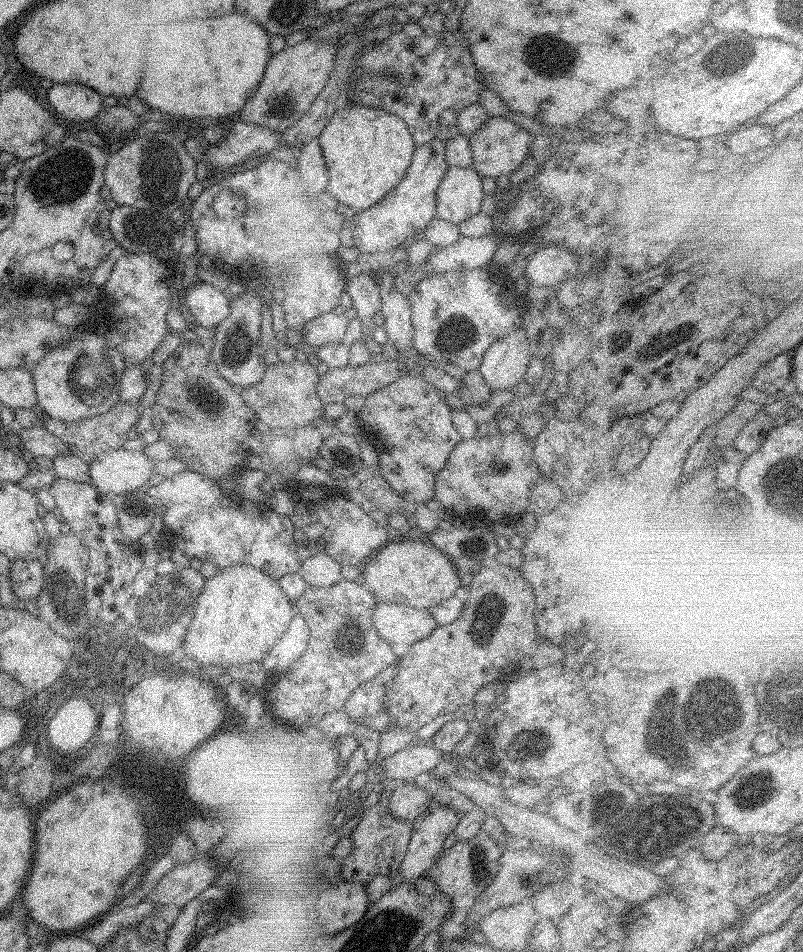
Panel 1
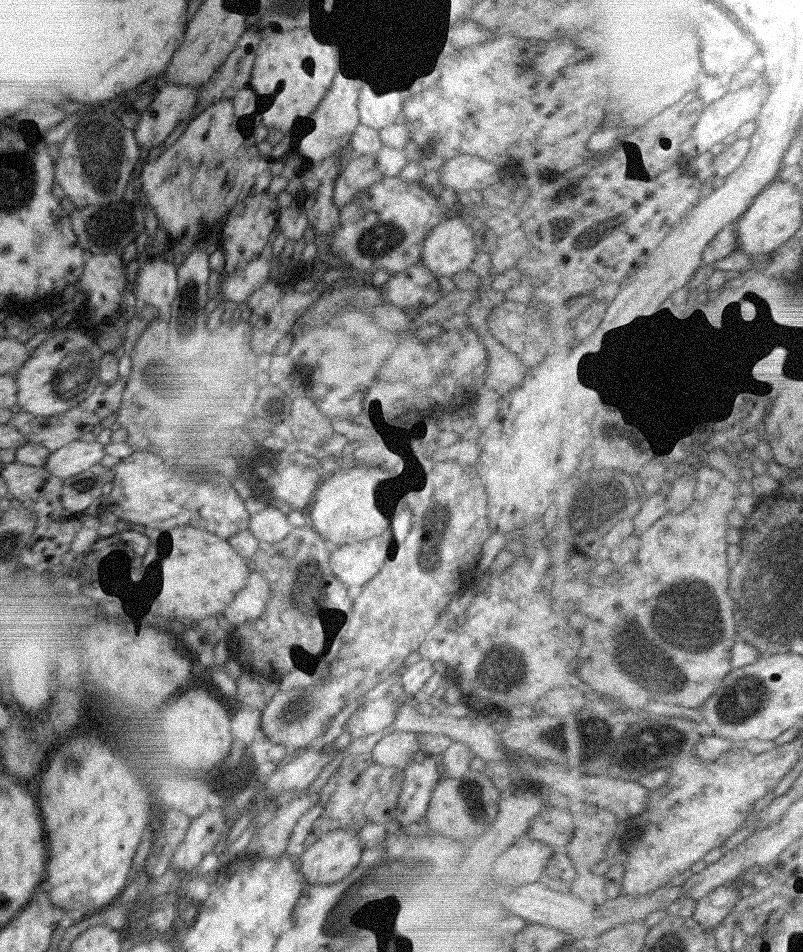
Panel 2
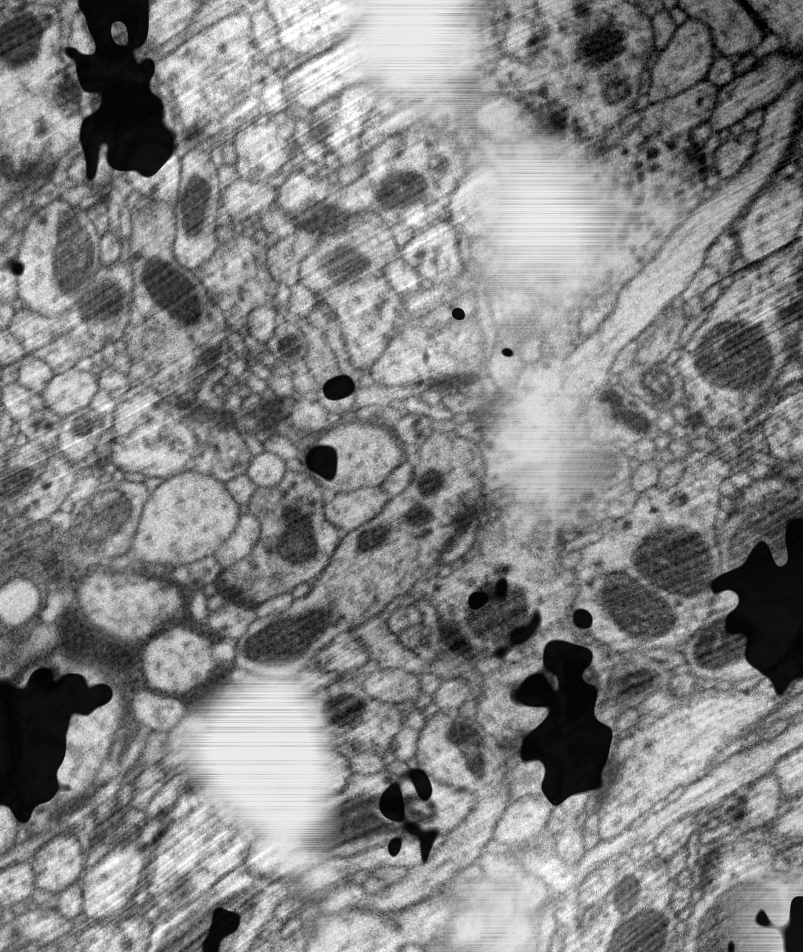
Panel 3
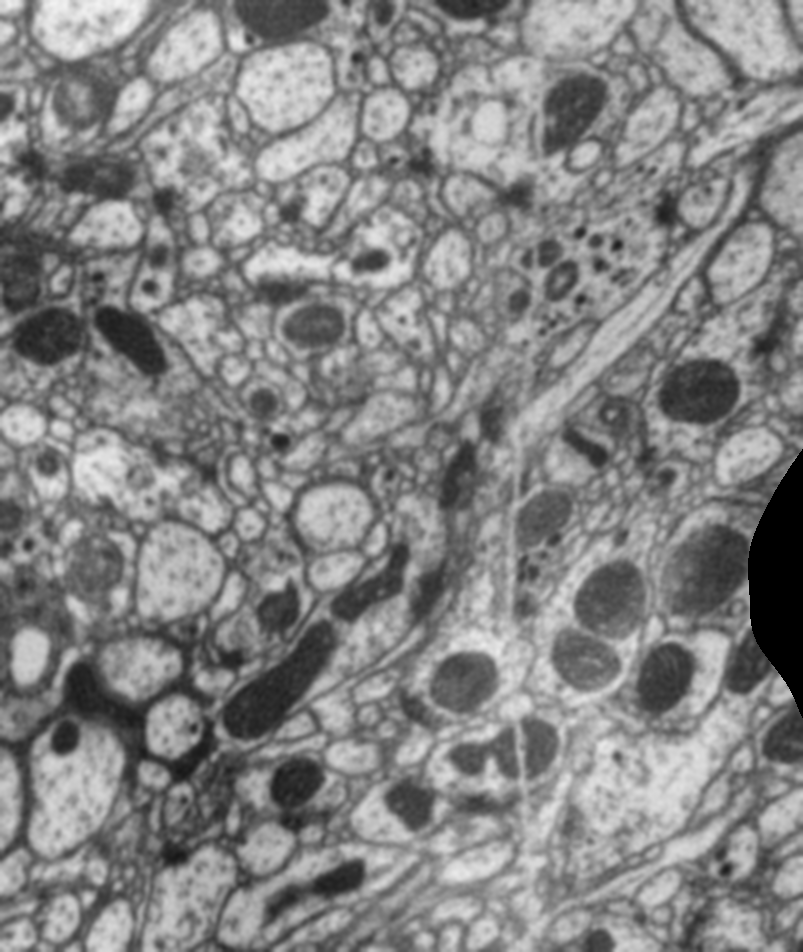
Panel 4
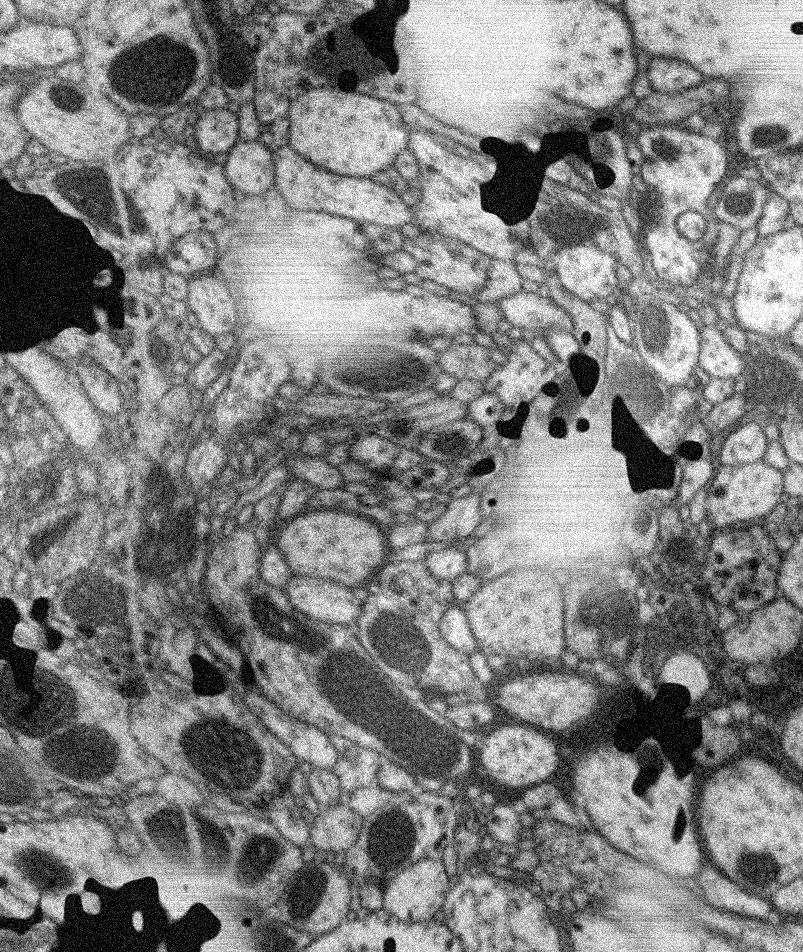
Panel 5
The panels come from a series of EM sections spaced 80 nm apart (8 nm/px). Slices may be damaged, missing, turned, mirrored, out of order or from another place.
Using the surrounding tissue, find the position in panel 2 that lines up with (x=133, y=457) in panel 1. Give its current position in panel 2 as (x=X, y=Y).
(x=96, y=443)

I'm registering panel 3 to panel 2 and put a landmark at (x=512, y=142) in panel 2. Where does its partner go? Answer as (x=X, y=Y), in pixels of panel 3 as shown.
(x=558, y=87)

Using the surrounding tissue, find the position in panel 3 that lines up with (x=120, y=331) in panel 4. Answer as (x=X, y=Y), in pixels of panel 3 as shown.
(x=166, y=289)

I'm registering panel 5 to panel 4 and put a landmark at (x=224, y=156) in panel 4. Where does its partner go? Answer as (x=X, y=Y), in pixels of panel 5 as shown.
(x=440, y=202)

